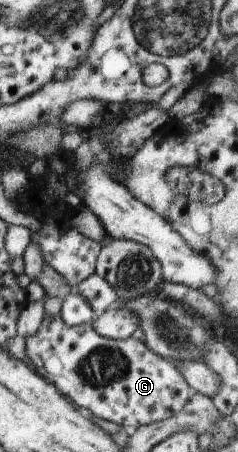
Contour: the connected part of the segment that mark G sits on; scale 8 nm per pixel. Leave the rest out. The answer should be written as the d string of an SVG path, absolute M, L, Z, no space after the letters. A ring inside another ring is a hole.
M60 314L54 317L44 315L39 328L31 336L25 337L23 343L28 364L64 397L89 410L95 418L121 424L127 431L169 418L181 410L192 394L191 388L175 366L146 348L143 340L132 337L105 338L95 332L91 322L69 326Z

